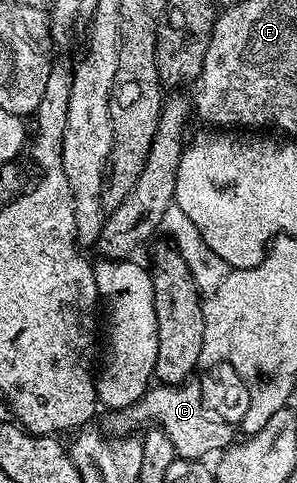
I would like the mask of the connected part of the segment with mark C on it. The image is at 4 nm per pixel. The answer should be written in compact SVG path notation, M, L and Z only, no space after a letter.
M211 365L204 372L206 379L217 385L217 406L213 406L212 399L205 394L204 383L197 381L198 379L190 379L180 385L157 383L134 405L110 412L104 428L129 435L137 431L137 428L140 430L152 423L165 432L167 439L171 439L171 447L175 447L178 457L199 461L208 458L208 453L220 454L238 440L239 426L247 415L249 406L249 388L246 387L239 371L235 371L235 367L230 365Z

